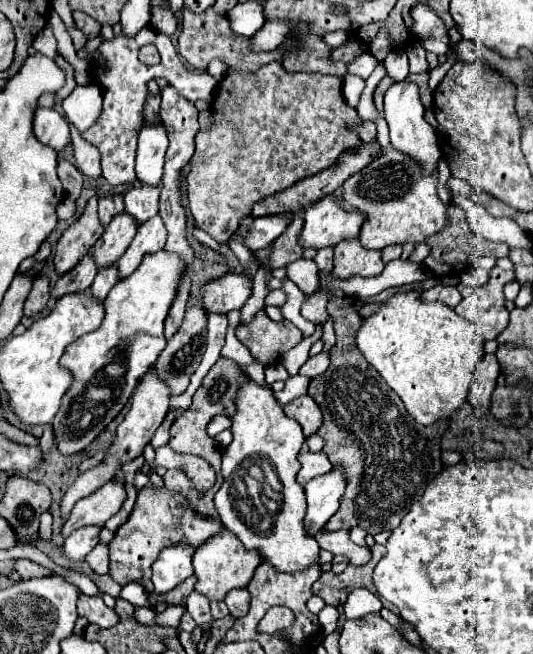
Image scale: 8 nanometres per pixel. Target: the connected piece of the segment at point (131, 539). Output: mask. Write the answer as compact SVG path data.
M145 485L139 491L135 509L131 511L129 519L115 531L115 537L109 543L109 575L121 585L139 581L145 591L151 593L151 565L165 547L183 543L197 549L199 545L203 545L203 541L207 541L207 537L223 531L225 529L219 517L215 521L203 521L203 517L195 517L195 513L187 509L187 499L181 493L171 493L165 487L159 489L153 485Z

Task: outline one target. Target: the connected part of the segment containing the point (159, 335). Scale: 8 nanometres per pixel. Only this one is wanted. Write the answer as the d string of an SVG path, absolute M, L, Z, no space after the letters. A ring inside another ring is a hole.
M161 249L159 253L147 253L147 257L143 257L141 265L131 273L131 277L121 279L109 291L107 299L103 301L105 319L103 319L101 327L79 337L75 343L71 343L67 347L67 351L61 359L61 365L73 373L75 381L73 381L71 389L65 393L59 413L51 421L51 425L55 429L55 441L63 455L83 451L117 417L117 413L125 407L127 399L131 397L139 379L147 373L147 369L157 361L159 353L165 349L165 345L167 345L165 335L163 335L165 319L177 297L177 289L185 275L185 269L187 269L187 265L177 253L171 253L165 249ZM111 363L119 363L119 375L123 375L121 387L115 387L115 397L111 401L103 403L101 413L89 425L85 425L85 427L69 425L71 405L85 393L85 389L89 385L101 381L99 377L105 375L105 367Z

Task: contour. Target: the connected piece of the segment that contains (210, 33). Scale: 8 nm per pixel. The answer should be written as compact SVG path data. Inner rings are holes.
M185 7L181 13L183 13L183 27L179 33L179 53L191 67L195 67L199 71L207 71L207 67L213 59L221 59L227 65L227 73L231 73L231 71L255 73L255 69L261 69L263 65L281 59L281 55L277 51L275 53L253 51L249 37L233 37L231 23L227 23L225 15L215 13L213 7L207 7L203 13L193 13L191 9Z

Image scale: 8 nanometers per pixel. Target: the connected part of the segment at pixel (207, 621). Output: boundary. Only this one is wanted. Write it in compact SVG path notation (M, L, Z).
M191 593L187 597L187 611L191 613L191 617L197 621L197 625L201 625L203 629L211 629L213 627L213 615L209 609L209 599L201 597L199 593Z

